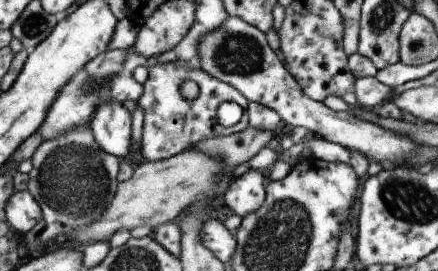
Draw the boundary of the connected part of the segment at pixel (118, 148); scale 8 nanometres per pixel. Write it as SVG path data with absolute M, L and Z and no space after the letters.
M118 101L100 103L89 123L92 135L100 148L121 161L130 153L131 125L130 111Z

